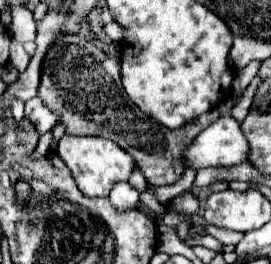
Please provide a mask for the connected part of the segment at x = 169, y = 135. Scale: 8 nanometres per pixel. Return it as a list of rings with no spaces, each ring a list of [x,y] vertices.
[[[67,34],[47,52],[39,96],[51,110],[61,114],[61,124],[65,124],[69,134],[109,138],[131,154],[149,184],[173,184],[183,174],[181,152],[205,126],[217,118],[217,114],[209,112],[183,128],[169,130],[141,112],[133,102],[127,102],[129,96],[121,86],[119,68],[119,60],[105,56],[105,52],[101,52],[89,36]]]

